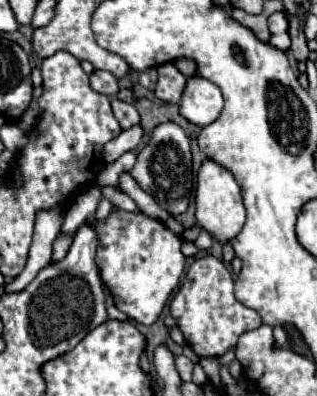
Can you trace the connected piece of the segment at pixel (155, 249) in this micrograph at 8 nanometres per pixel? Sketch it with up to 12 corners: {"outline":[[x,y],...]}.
{"outline":[[145,213],[87,221],[113,303],[151,325],[185,269],[181,239]]}

